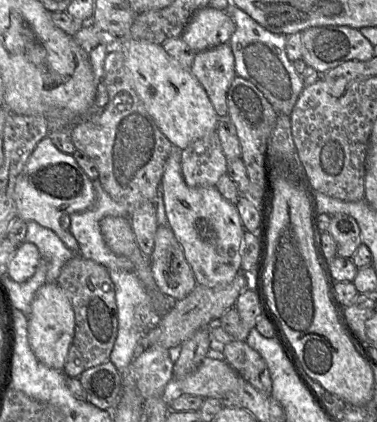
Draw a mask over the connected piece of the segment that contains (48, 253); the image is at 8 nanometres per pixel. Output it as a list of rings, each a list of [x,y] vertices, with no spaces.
[[[27,221],[24,242],[34,244],[47,262],[46,283],[57,283],[61,268],[75,254],[68,249],[61,239],[50,229],[34,221]]]

